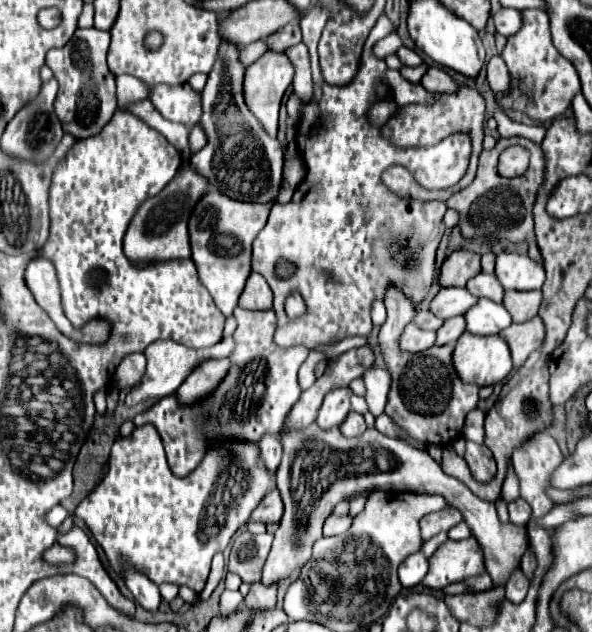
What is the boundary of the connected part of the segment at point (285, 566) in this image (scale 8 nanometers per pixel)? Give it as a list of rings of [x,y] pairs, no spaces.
[[[384,414],[376,418],[374,428],[366,430],[360,438],[346,438],[338,428],[322,432],[316,424],[300,432],[282,430],[280,440],[284,446],[284,456],[278,466],[276,480],[284,500],[284,516],[280,520],[280,528],[276,530],[260,582],[266,586],[278,584],[282,578],[288,578],[290,572],[300,570],[310,560],[314,542],[322,538],[322,524],[340,500],[350,500],[364,492],[382,488],[386,492],[442,494],[450,506],[462,512],[464,522],[484,552],[484,566],[494,584],[504,584],[528,548],[526,528],[516,524],[500,524],[494,504],[480,500],[462,482],[446,476],[440,464],[434,462],[428,452],[398,440],[398,430]]]

